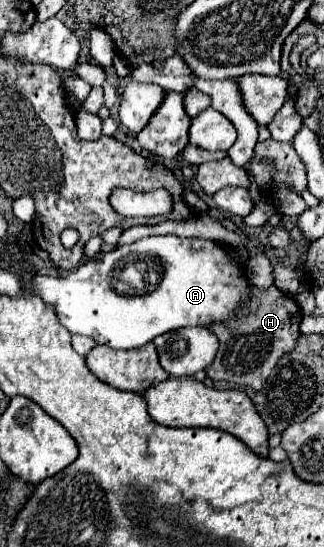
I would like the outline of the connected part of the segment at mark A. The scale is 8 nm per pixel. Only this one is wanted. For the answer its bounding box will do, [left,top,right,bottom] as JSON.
[34,234,248,350]

